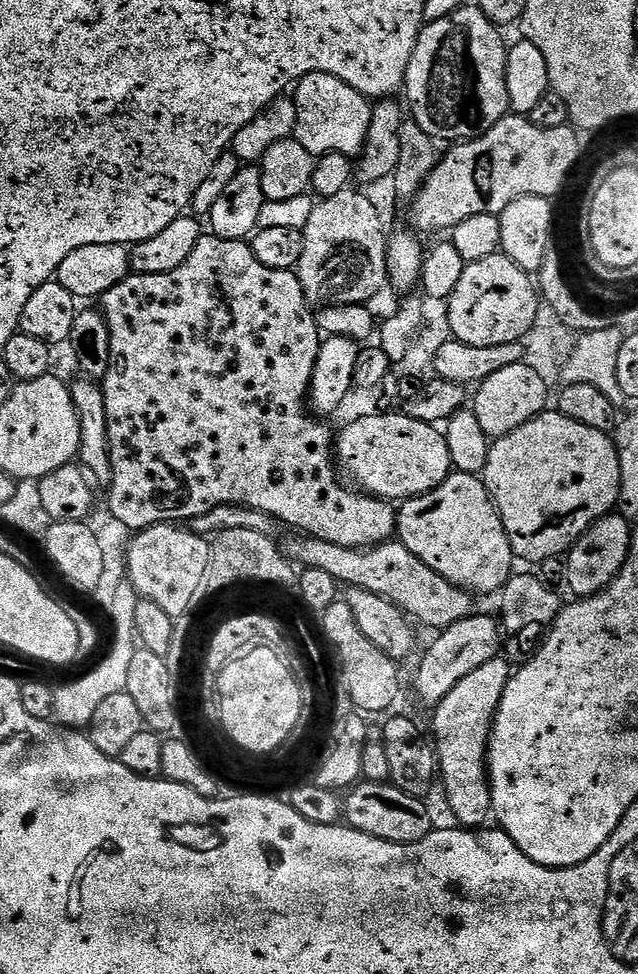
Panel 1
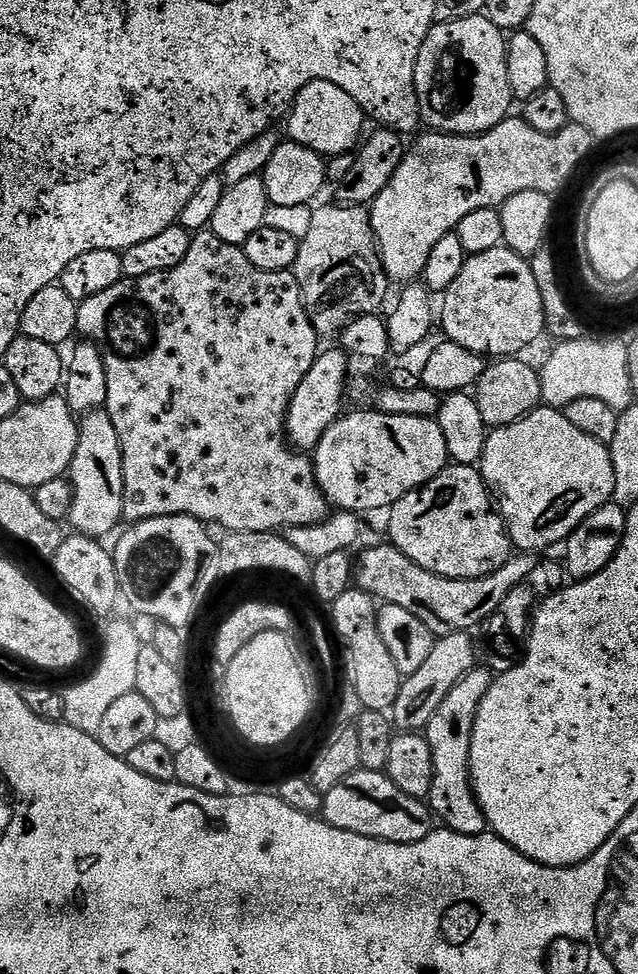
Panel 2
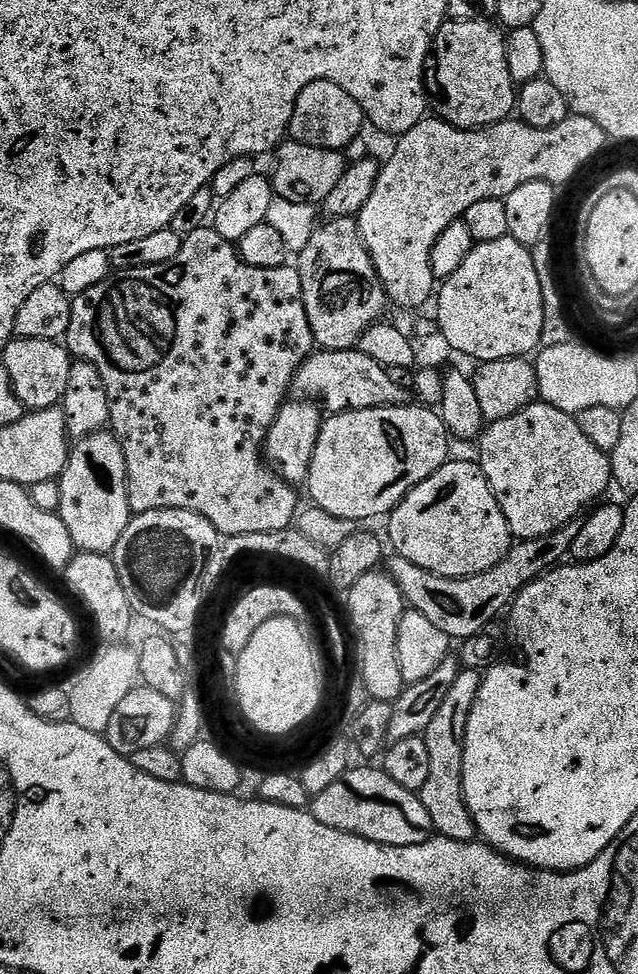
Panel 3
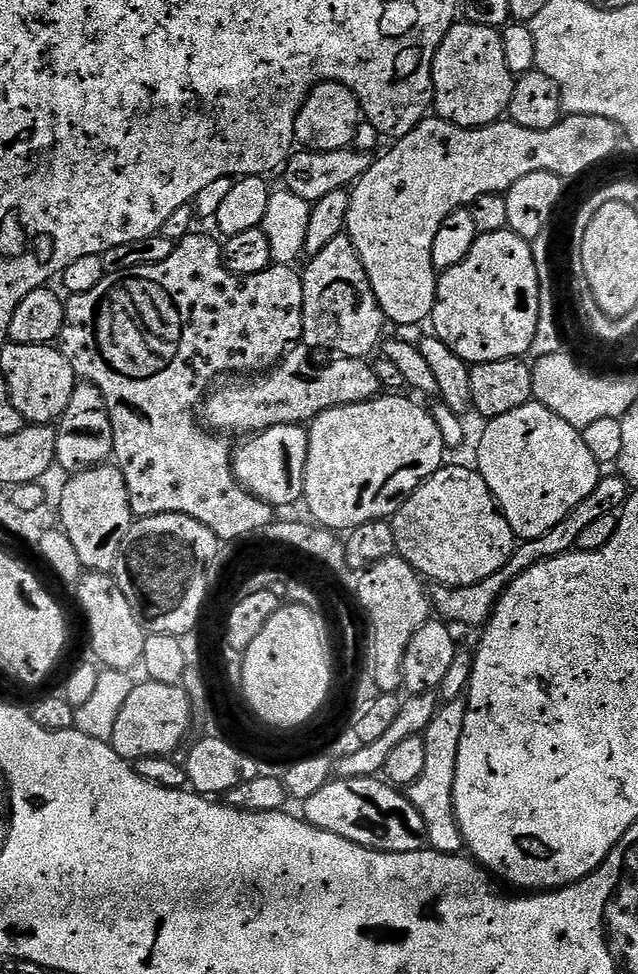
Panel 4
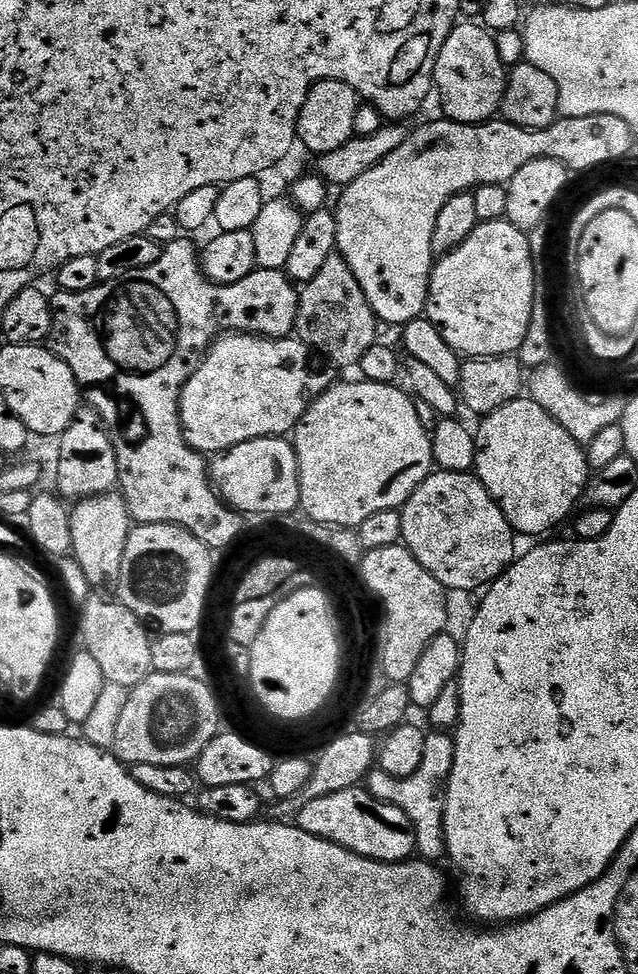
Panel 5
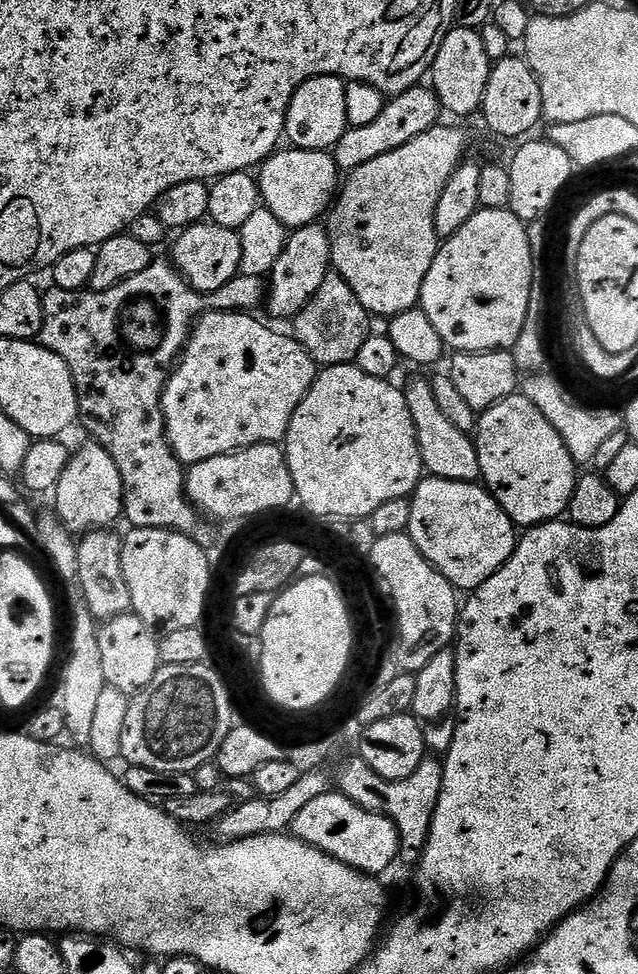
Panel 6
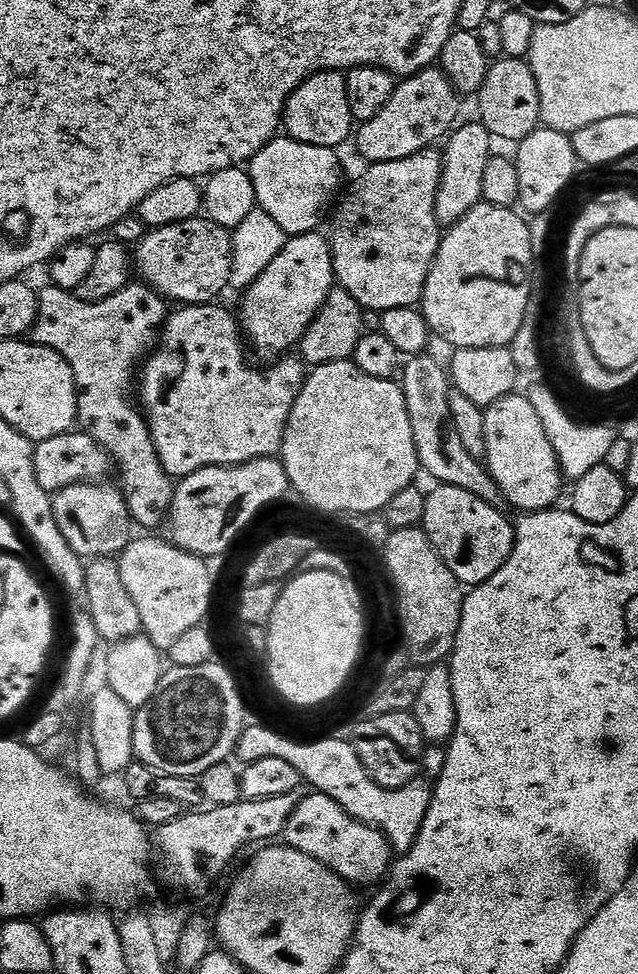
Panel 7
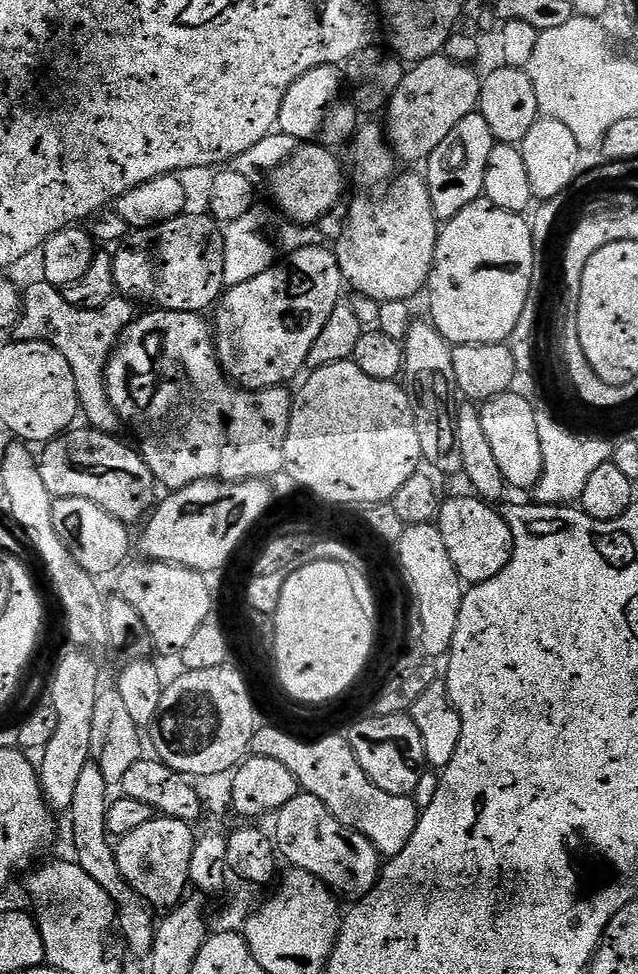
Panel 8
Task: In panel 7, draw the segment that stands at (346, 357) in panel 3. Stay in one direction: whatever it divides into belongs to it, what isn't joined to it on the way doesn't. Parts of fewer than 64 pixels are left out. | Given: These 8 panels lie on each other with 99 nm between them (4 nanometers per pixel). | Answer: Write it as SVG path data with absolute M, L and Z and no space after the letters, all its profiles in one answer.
M213 302L211 304L193 304L191 306L177 307L164 321L164 327L158 336L158 343L155 345L151 355L143 361L142 371L138 376L138 400L146 413L152 441L158 450L158 458L162 462L166 474L173 478L183 478L203 468L218 468L234 464L245 464L251 460L266 460L279 457L284 446L284 428L288 425L290 410L294 406L294 402L298 398L306 379L305 365L296 358L293 358L293 360L288 360L292 358L280 358L267 366L260 366L264 368L251 368L248 365L248 356L244 353L246 340L242 335L242 329L237 317L233 313L231 316L226 309L219 308L220 306L219 303Z

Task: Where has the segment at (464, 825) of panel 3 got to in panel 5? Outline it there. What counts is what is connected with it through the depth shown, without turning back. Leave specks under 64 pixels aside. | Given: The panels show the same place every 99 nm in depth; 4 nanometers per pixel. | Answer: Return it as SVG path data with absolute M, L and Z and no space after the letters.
M448 734L426 735L426 750L422 754L422 766L410 774L405 780L391 778L369 779L366 787L374 798L386 802L390 806L398 806L406 818L412 823L412 833L416 839L415 855L429 862L440 862L445 859L448 843L444 837L444 815L446 814L446 794L448 779L454 770L454 750L456 741Z

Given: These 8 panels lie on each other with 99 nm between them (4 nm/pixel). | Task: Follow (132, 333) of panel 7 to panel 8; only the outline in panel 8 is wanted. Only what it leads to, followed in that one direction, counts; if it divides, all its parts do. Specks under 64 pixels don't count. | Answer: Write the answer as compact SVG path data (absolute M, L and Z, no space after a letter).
M37 279L37 284L25 287L22 292L20 317L12 327L10 336L13 341L37 340L46 342L70 362L70 370L74 374L74 386L78 390L80 412L86 419L87 427L96 428L100 432L119 433L122 421L108 397L108 389L104 387L104 369L108 367L108 359L116 351L124 331L132 325L134 319L133 301L117 294L106 306L98 310L82 310L78 306L70 306L66 302L63 291L44 279Z

